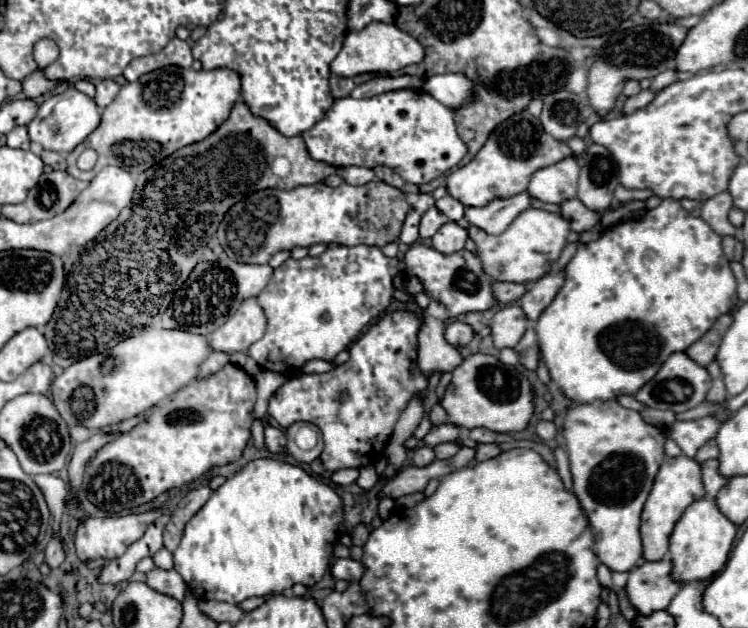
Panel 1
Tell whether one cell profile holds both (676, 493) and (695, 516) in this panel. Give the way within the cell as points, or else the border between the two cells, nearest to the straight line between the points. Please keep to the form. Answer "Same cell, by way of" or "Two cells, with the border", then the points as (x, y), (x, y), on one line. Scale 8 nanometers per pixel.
Two cells, with the border (668, 557), (670, 535), (672, 535), (676, 523), (695, 500), (707, 498)

